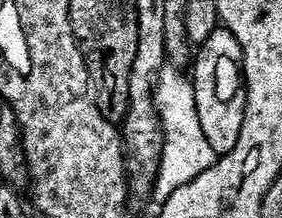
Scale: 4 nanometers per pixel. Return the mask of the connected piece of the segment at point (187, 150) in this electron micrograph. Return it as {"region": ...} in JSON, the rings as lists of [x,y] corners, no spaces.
{"region":[[[171,64],[161,66],[156,76],[154,97],[156,114],[164,130],[164,143],[156,180],[152,184],[152,194],[163,200],[170,196],[170,192],[174,192],[174,188],[182,188],[182,184],[194,180],[194,176],[204,172],[218,156],[214,148],[210,148],[206,136],[202,136],[202,124],[198,124],[198,112],[194,104],[194,88],[181,67]]]}

